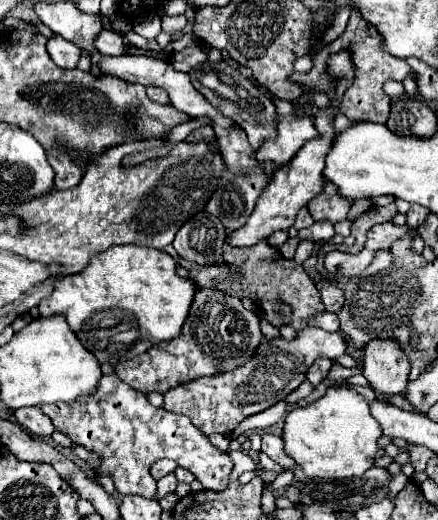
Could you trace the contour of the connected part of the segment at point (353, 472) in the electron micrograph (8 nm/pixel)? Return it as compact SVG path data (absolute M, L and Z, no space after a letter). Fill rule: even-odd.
M330 388L320 400L306 408L292 410L284 420L284 448L286 454L302 466L308 478L338 480L362 476L374 466L378 452L380 424L372 418L368 402L350 388Z

